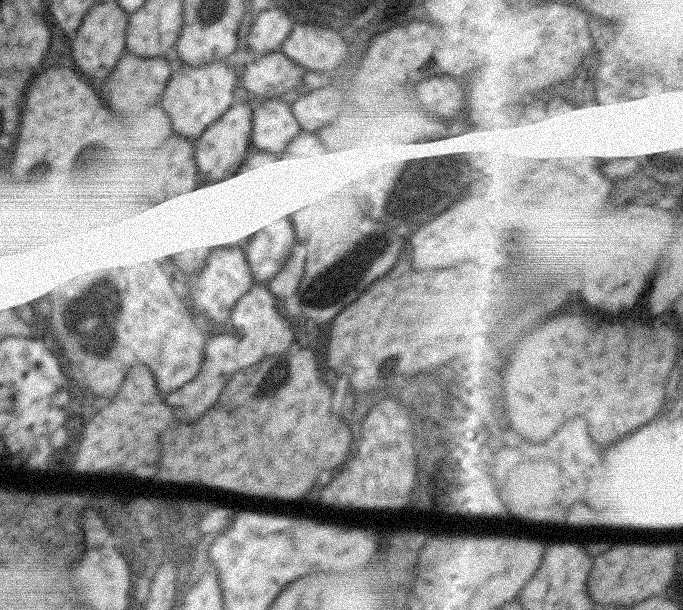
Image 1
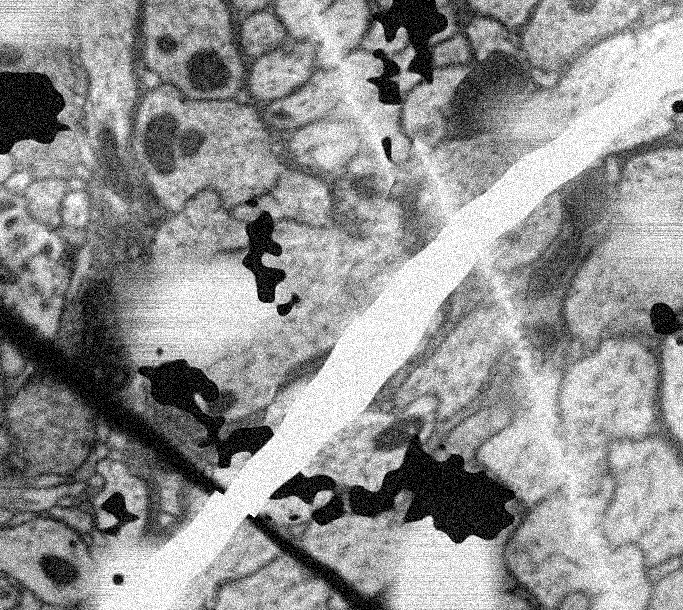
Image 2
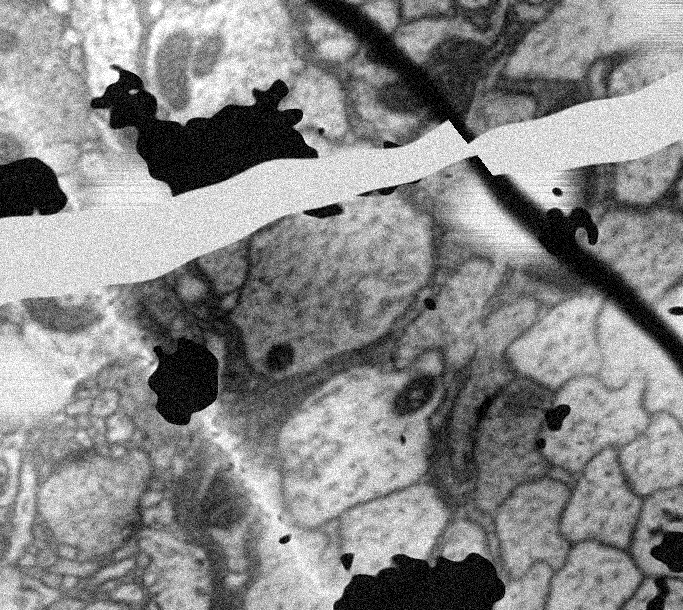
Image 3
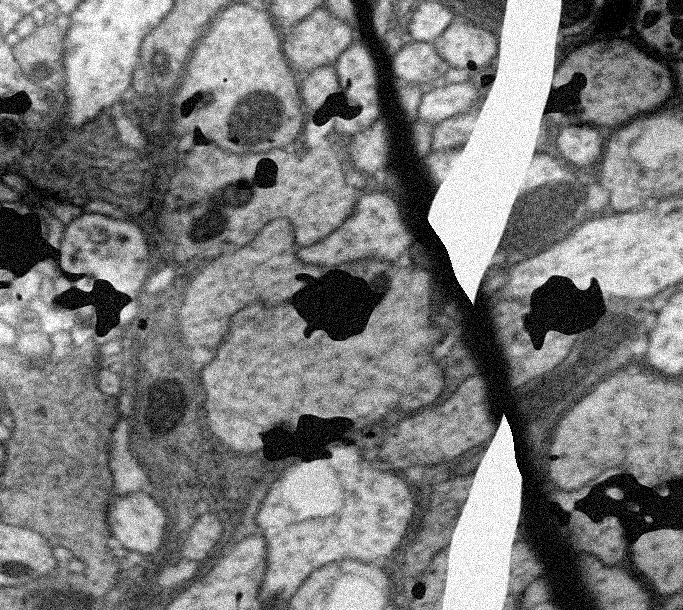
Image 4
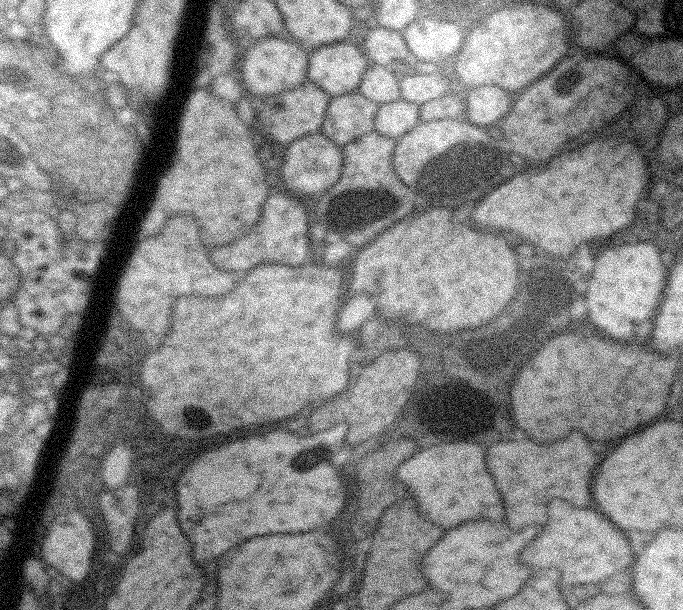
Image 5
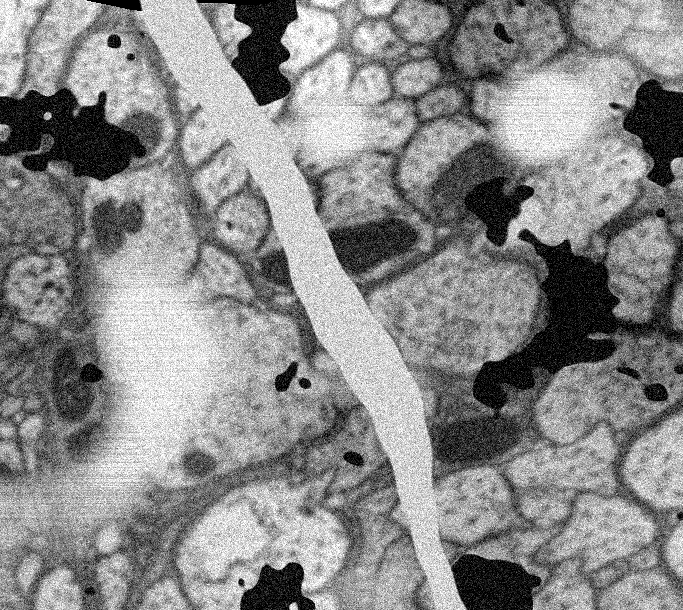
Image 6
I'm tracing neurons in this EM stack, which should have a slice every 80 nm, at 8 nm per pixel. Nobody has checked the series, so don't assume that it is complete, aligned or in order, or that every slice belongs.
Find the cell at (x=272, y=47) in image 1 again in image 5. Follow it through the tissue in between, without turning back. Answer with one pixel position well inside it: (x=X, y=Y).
(x=397, y=7)

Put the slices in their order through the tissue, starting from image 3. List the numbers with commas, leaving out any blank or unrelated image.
3, 2, 5, 6, 4, 1

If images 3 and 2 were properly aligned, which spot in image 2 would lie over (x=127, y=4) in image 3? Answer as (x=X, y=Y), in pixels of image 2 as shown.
(x=133, y=57)

